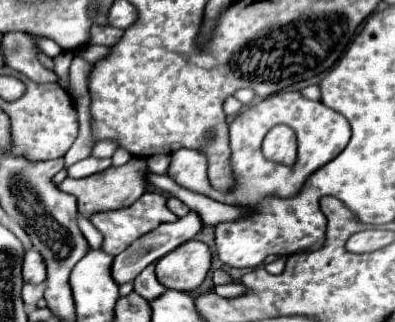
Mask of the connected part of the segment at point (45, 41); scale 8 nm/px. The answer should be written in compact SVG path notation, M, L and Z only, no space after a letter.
M40 38L40 48L42 48L42 52L44 52L48 58L56 58L56 56L60 56L60 52L62 52L62 48L56 46L56 42L52 42L50 38Z

